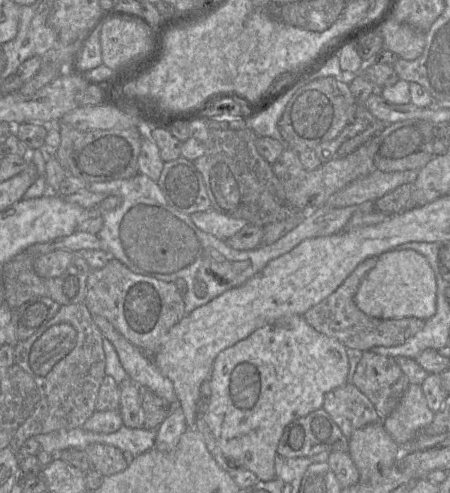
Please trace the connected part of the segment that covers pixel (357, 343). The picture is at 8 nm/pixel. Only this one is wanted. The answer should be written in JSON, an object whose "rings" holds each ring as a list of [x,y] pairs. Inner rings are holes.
{"rings":[[[369,257],[361,262],[342,284],[327,298],[311,307],[303,316],[305,320],[318,332],[337,339],[347,348],[361,351],[373,347],[395,347],[419,332],[426,320],[415,317],[379,319],[366,315],[354,302],[354,296],[365,275],[376,265],[378,257]]]}

